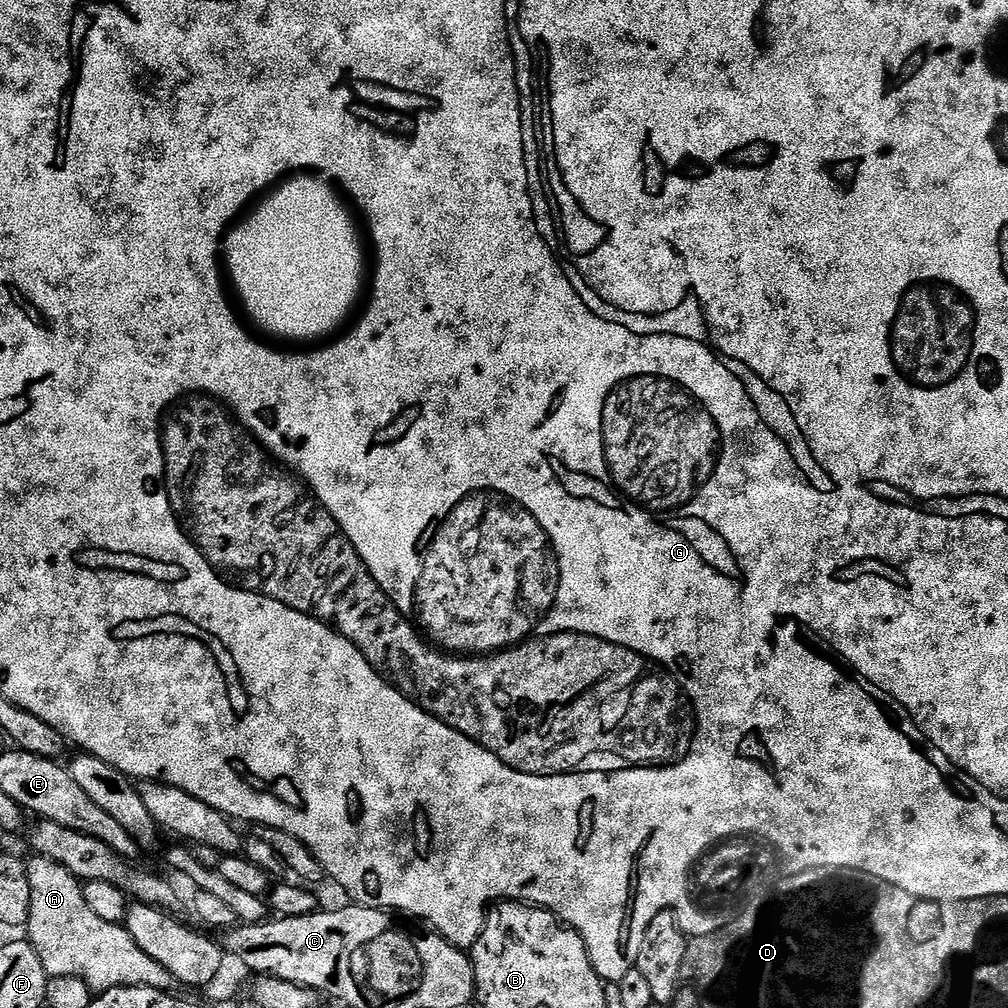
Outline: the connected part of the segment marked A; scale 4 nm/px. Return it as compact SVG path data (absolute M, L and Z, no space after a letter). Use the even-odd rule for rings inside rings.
M33 855L31 859L27 861L30 918L26 936L38 958L42 958L42 966L49 977L82 978L82 982L86 982L96 994L108 992L111 988L153 988L172 992L177 987L170 970L154 962L154 958L134 942L124 924L106 922L86 906L81 881L70 874L66 866L45 856Z

